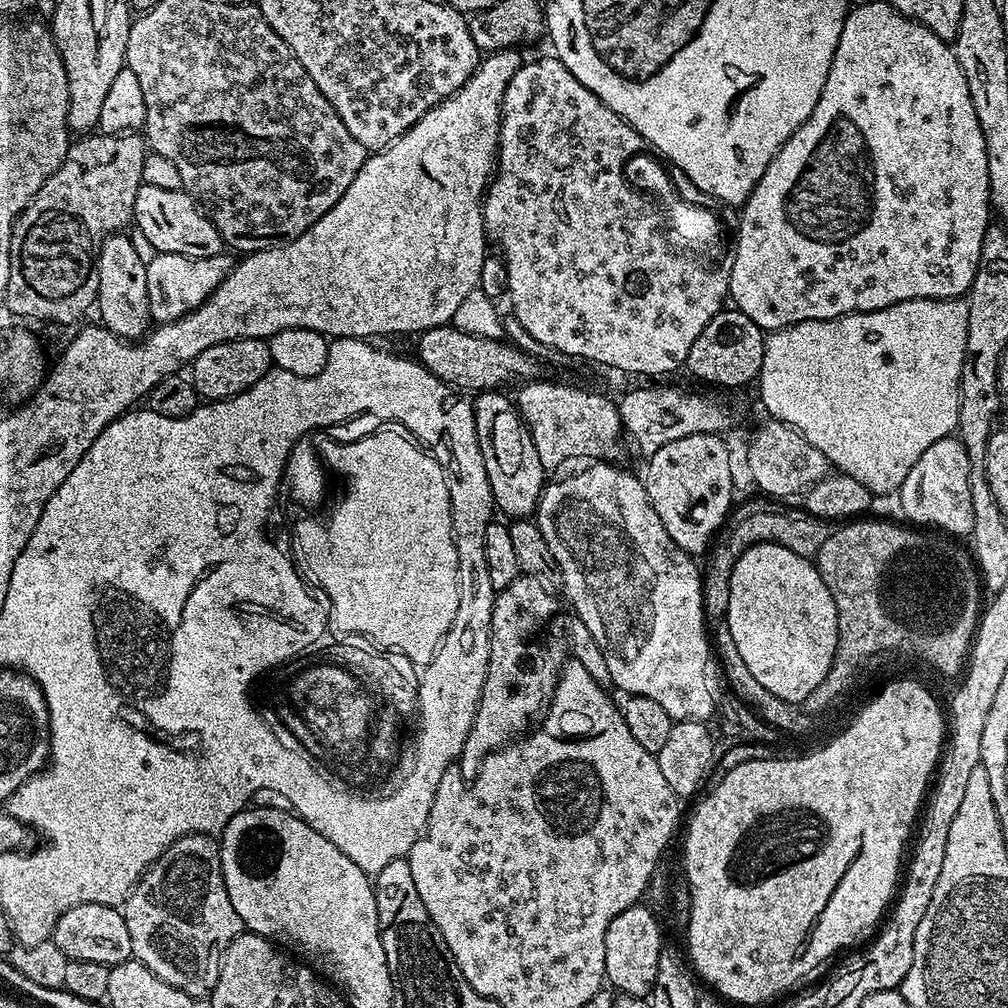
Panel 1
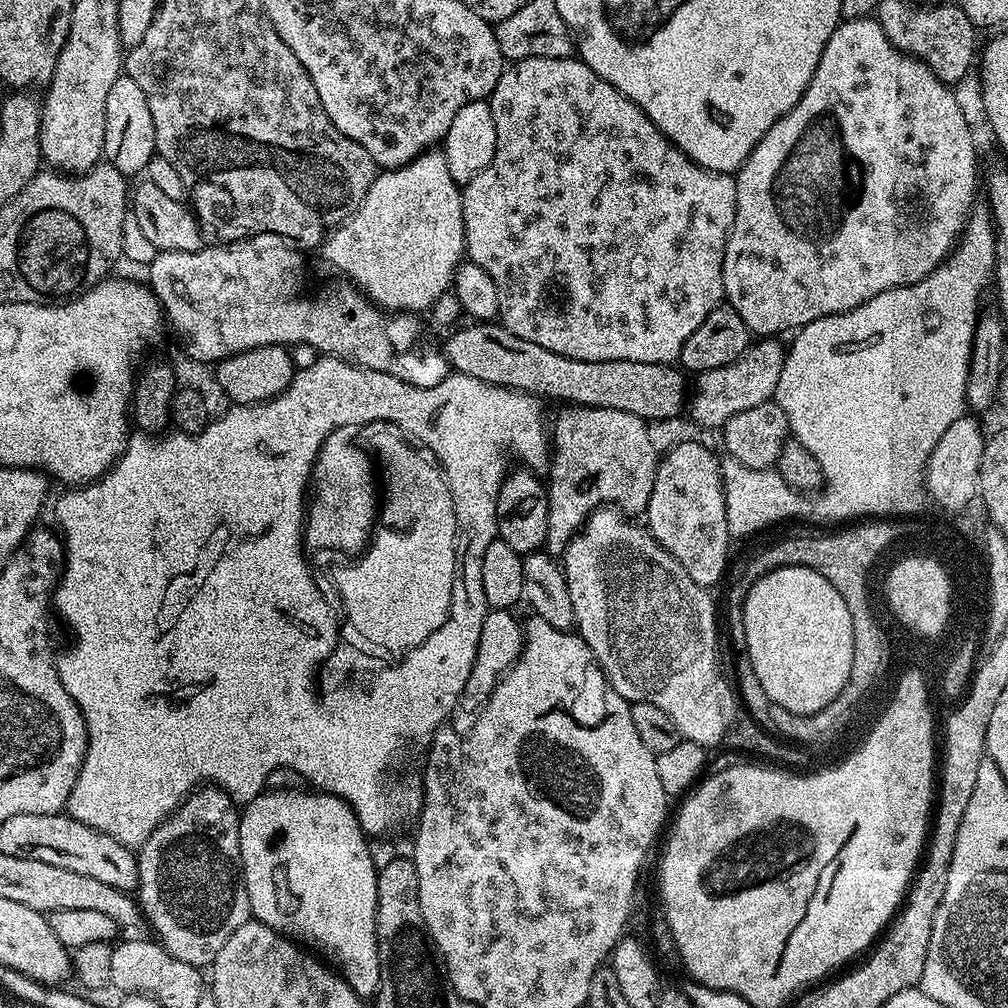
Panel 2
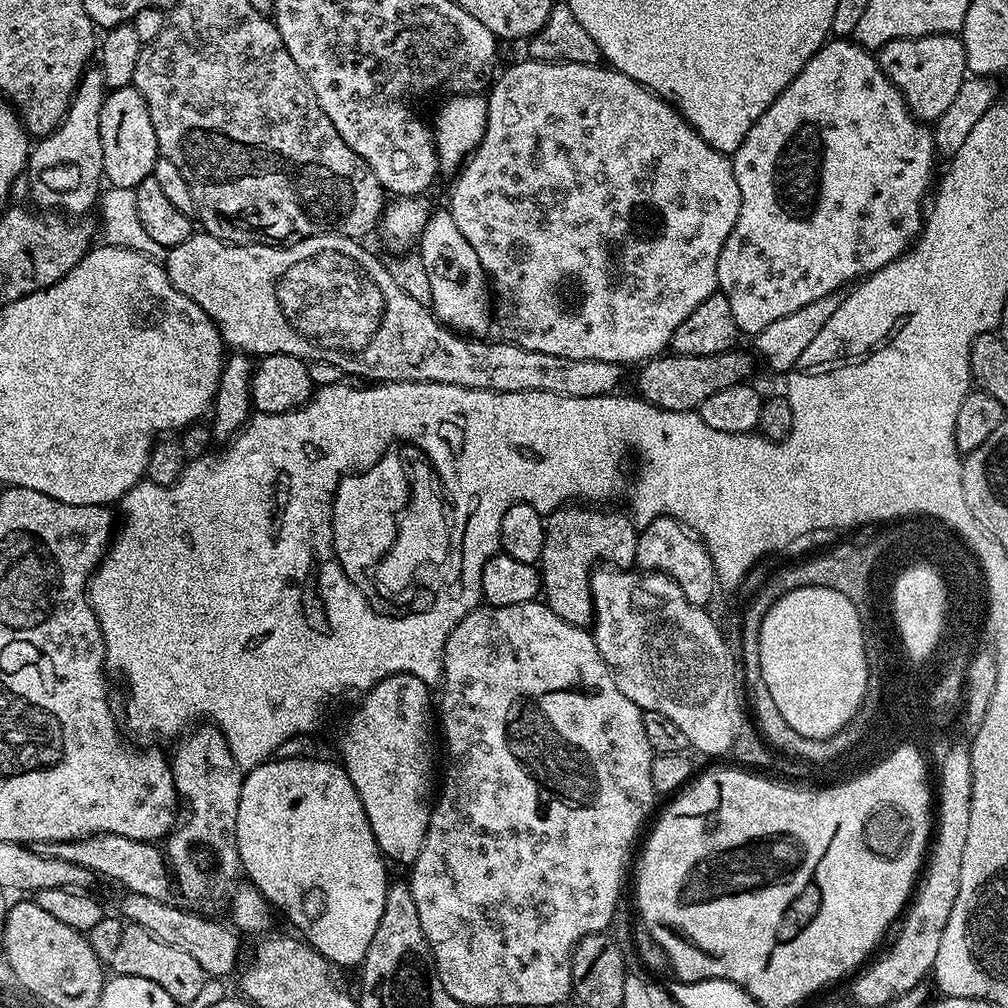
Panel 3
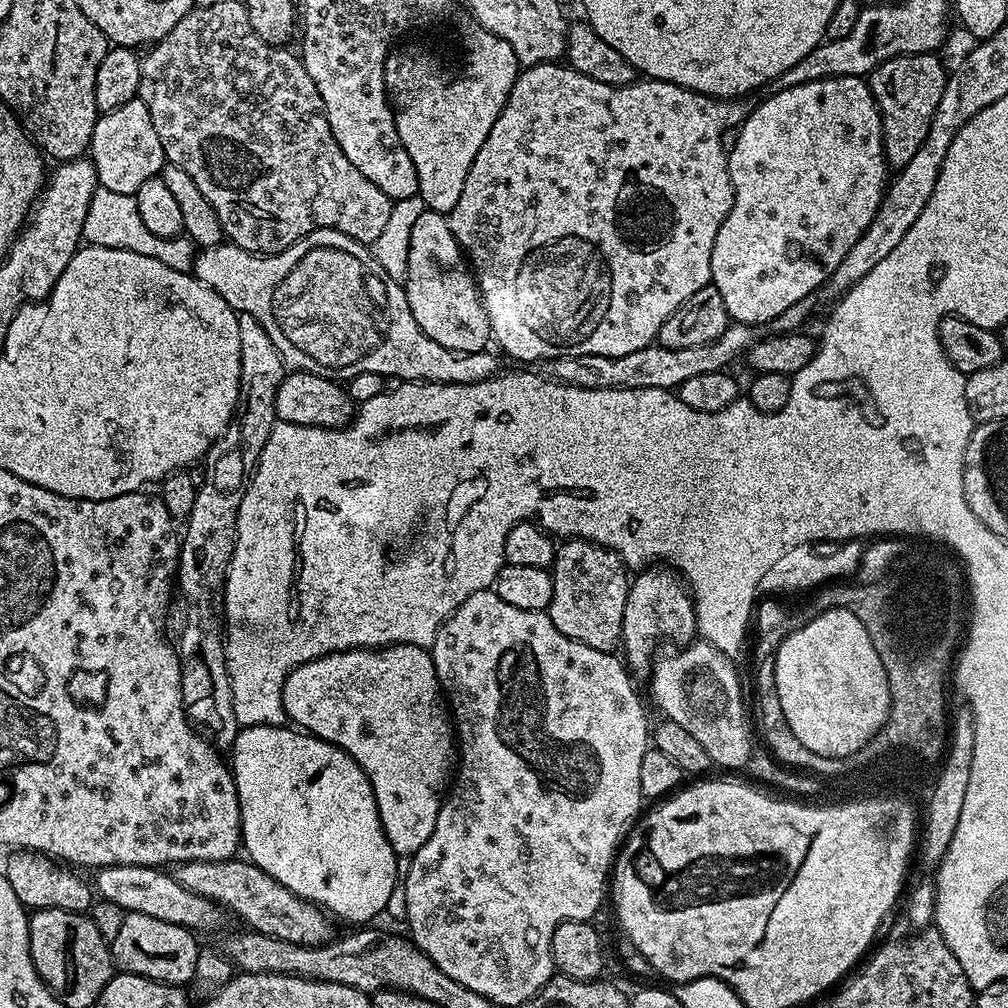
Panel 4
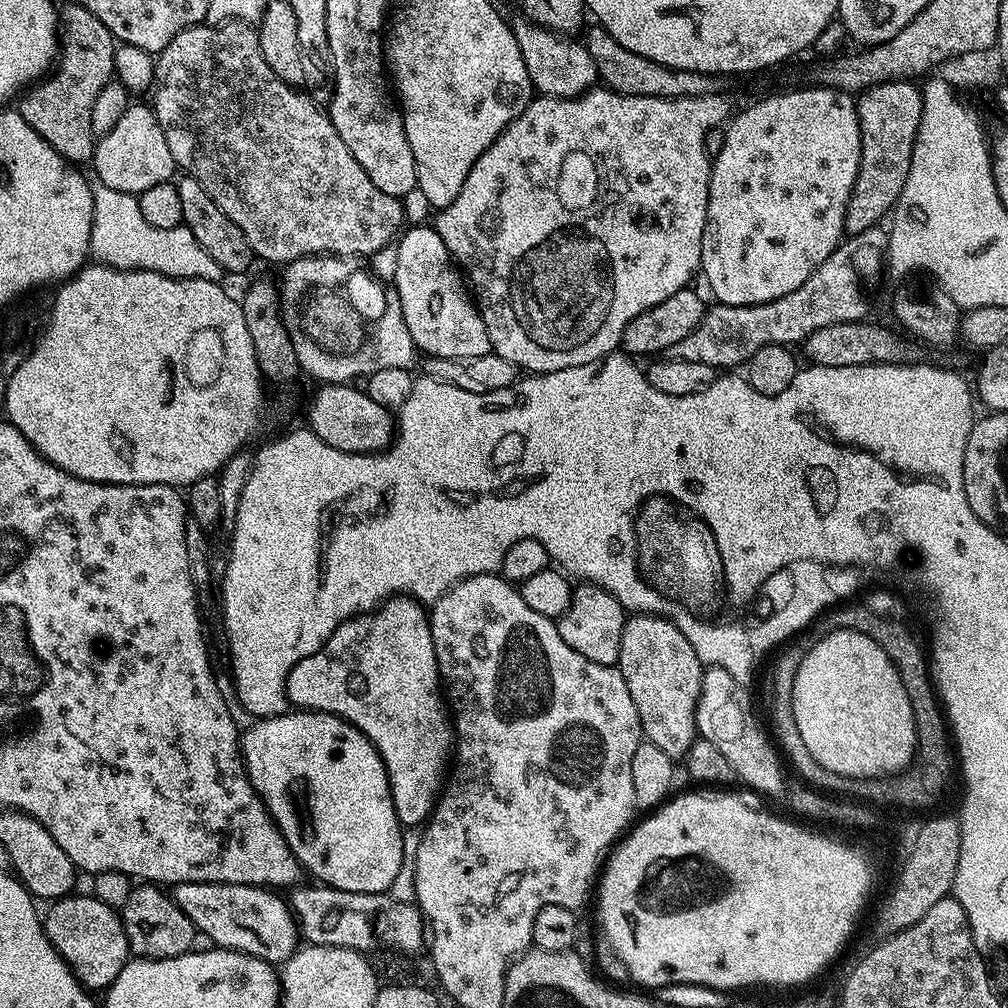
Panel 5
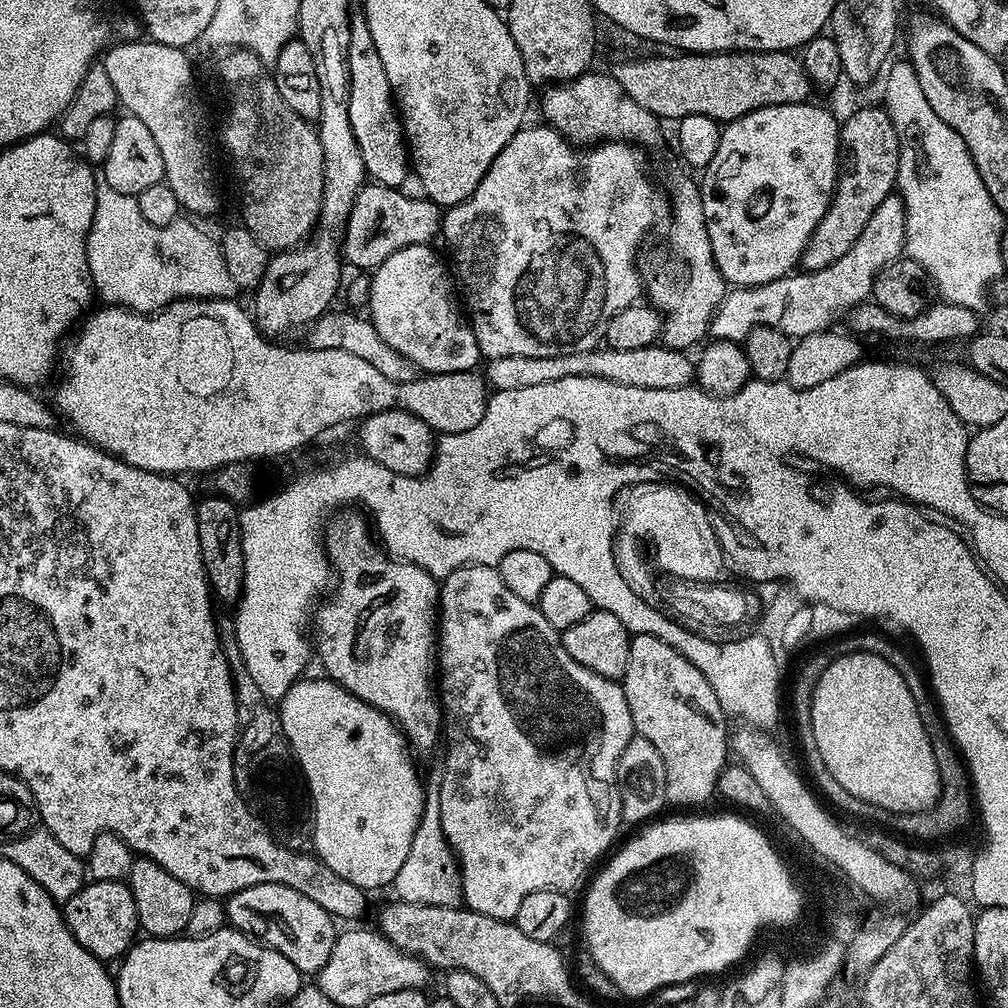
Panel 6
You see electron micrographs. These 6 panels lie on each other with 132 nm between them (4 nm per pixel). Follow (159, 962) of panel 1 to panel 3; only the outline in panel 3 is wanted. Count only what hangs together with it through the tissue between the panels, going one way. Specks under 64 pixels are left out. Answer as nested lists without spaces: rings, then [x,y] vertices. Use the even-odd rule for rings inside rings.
[[[204,722],[201,725],[201,728],[193,727],[191,729],[193,732],[189,736],[181,735],[176,753],[171,753],[170,756],[172,781],[176,787],[177,797],[182,801],[182,819],[166,837],[166,845],[168,844],[166,859],[179,895],[181,892],[184,896],[220,896],[237,883],[242,872],[236,845],[236,827],[238,826],[238,798],[242,798],[245,773],[238,766],[219,728],[211,722]]]

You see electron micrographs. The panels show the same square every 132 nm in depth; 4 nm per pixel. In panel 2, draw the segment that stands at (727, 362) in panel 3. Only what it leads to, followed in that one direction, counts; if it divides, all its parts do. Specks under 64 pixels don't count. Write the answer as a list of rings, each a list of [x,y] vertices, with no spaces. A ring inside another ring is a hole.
[[[468,322],[465,328],[459,328],[452,332],[457,331],[445,342],[442,352],[450,368],[452,364],[451,371],[461,376],[526,392],[545,401],[564,400],[560,402],[568,406],[626,410],[626,414],[638,414],[638,418],[649,422],[672,420],[683,408],[685,411],[690,388],[684,385],[686,376],[679,367],[629,360],[586,362],[566,358],[546,350],[546,346],[510,334],[499,322]]]

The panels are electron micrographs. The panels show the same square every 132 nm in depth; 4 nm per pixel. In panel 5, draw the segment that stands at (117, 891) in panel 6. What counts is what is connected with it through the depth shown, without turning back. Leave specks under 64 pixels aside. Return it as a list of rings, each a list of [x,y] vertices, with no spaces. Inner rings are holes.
[[[69,894],[55,901],[43,917],[44,932],[50,938],[54,950],[70,966],[70,970],[89,990],[106,990],[118,978],[130,959],[124,922],[115,908],[106,906],[97,896]]]

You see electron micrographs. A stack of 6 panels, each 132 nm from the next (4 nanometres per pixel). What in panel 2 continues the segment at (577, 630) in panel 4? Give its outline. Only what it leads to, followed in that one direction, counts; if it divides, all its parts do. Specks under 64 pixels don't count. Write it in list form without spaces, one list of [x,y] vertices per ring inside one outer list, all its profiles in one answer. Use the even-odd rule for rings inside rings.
[[[561,407],[556,421],[550,424],[550,467],[547,469],[548,529],[546,551],[560,558],[580,531],[584,521],[597,508],[615,506],[629,518],[647,513],[650,494],[654,490],[654,478],[660,465],[656,444],[652,441],[649,421],[638,418],[638,414],[626,414],[626,410],[609,408]]]

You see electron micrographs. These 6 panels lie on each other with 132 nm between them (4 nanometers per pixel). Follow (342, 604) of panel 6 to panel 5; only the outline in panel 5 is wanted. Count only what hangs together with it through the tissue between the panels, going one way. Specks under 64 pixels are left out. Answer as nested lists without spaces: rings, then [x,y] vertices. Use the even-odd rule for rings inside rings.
[[[397,594],[374,612],[341,620],[317,652],[290,670],[286,692],[293,709],[341,716],[366,734],[386,766],[401,825],[420,826],[427,821],[446,783],[454,728],[442,695],[432,622],[425,605]]]

